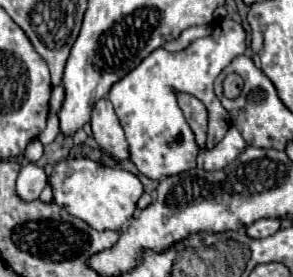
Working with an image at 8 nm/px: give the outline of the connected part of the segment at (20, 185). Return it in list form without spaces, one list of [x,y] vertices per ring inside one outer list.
[[[29,163],[21,167],[19,177],[17,177],[17,195],[21,199],[25,201],[39,199],[39,193],[43,191],[45,185],[47,185],[47,175],[43,167],[39,167],[37,163]]]

